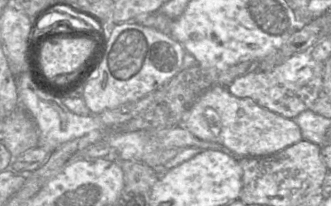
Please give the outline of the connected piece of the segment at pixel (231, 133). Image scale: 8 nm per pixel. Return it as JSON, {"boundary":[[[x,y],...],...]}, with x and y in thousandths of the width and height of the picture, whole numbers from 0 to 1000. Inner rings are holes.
{"boundary":[[[650,408],[616,442],[556,553],[544,607],[607,680],[650,689],[692,723],[707,757],[764,762],[813,757],[912,675],[909,631],[894,592],[822,544],[755,476],[722,476],[701,461],[686,422]]]}

